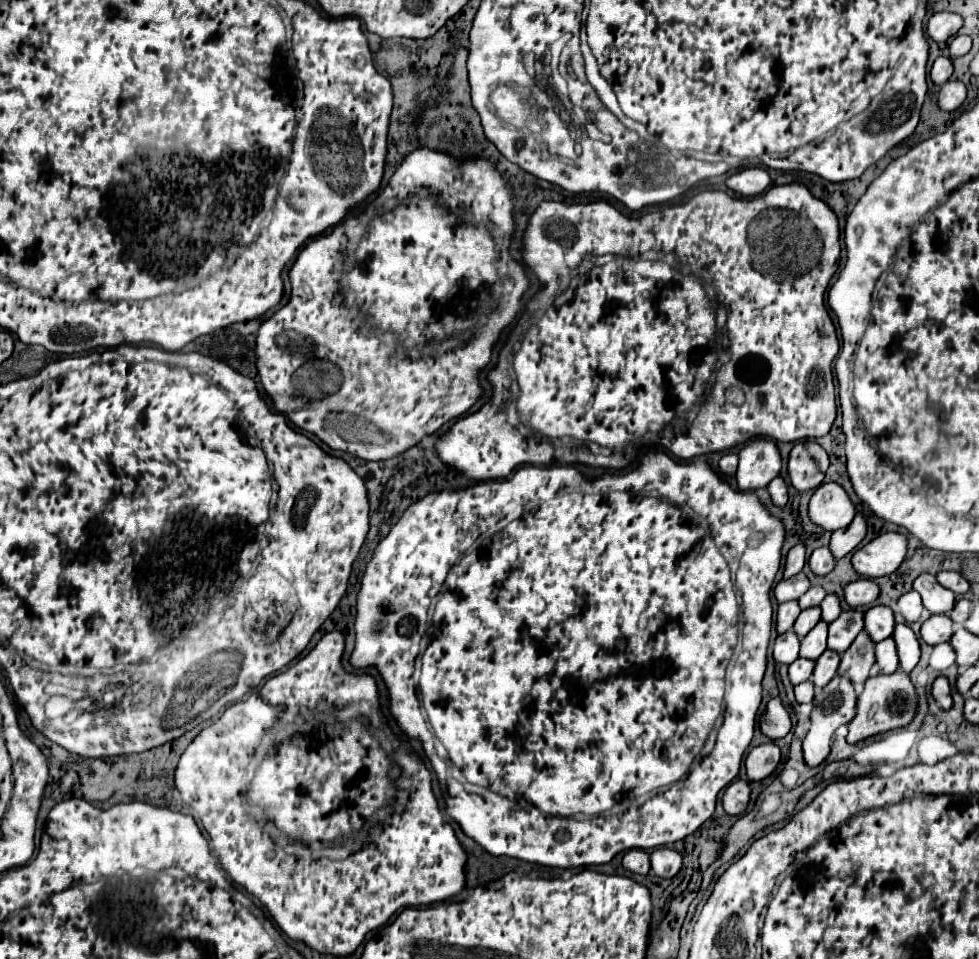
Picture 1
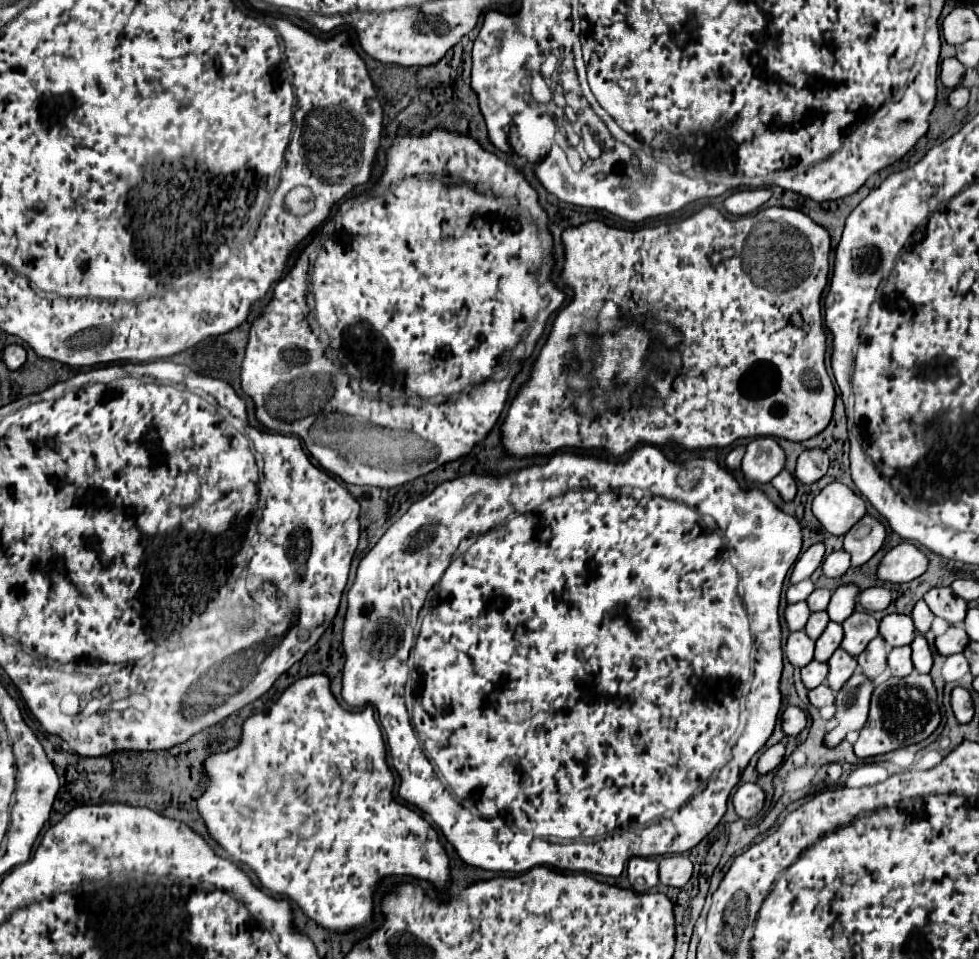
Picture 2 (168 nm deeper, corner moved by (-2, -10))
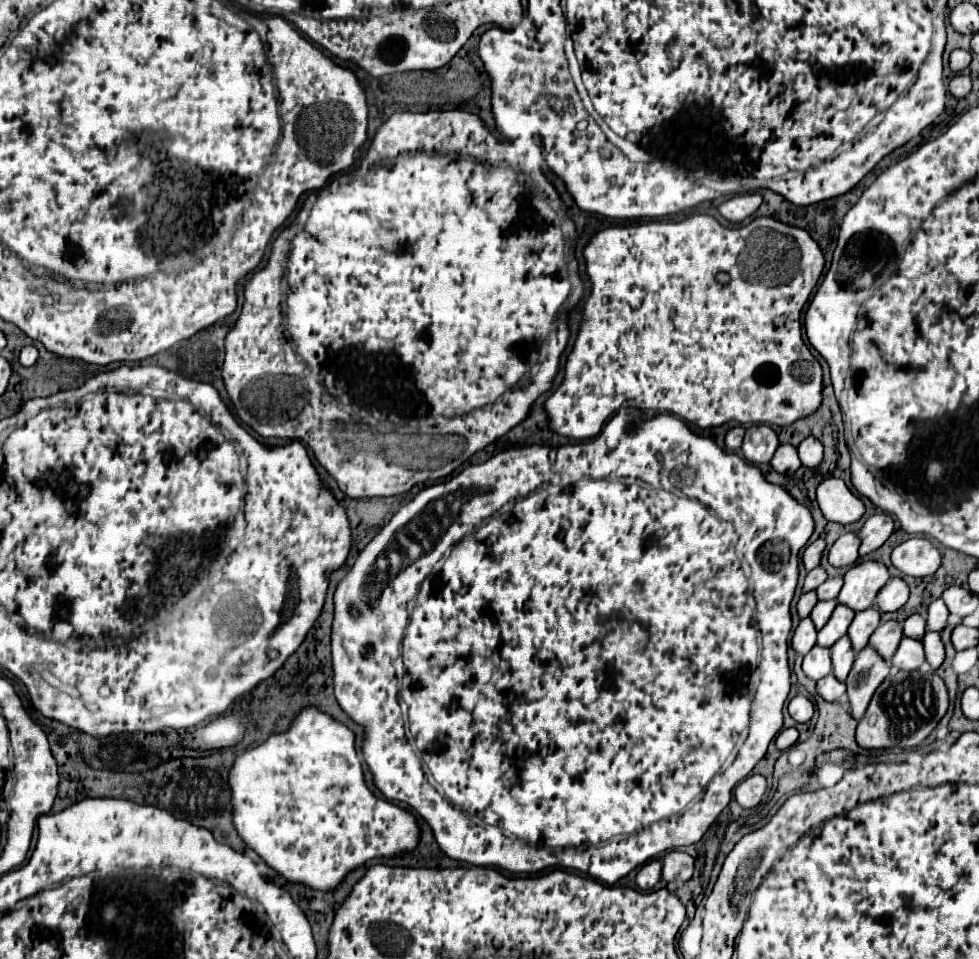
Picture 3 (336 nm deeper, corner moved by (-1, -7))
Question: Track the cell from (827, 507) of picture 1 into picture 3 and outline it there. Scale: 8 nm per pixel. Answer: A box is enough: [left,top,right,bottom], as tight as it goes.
[816,477,864,523]

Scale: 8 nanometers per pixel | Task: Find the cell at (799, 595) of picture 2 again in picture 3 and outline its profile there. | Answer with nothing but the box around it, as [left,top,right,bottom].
[804,565,828,591]

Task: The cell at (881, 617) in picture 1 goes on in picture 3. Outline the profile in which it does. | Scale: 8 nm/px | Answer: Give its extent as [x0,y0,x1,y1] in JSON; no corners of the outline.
[904,615,926,639]

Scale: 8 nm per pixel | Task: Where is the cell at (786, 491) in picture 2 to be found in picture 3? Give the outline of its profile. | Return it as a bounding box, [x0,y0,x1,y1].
[770,443,802,473]

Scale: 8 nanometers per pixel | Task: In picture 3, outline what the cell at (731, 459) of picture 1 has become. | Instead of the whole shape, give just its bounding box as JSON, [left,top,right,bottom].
[726,427,744,451]

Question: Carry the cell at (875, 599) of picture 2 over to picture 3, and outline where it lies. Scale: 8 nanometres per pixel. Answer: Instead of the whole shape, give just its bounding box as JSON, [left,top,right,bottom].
[876,577,910,611]

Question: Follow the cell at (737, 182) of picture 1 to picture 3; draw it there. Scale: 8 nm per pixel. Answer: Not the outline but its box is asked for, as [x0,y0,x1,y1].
[718,193,762,223]

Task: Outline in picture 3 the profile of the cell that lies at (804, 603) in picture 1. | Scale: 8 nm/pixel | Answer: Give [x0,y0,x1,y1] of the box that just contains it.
[816,575,842,599]

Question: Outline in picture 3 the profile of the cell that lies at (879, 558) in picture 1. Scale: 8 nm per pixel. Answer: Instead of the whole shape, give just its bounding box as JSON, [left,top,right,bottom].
[892,537,942,577]

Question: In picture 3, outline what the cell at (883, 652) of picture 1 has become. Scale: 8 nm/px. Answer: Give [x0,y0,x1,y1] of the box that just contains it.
[892,637,924,671]

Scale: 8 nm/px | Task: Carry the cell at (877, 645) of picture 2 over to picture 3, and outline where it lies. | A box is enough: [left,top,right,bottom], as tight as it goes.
[870,621,904,663]

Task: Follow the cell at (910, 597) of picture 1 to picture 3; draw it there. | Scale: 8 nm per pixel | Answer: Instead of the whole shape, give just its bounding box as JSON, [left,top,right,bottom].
[926,599,948,631]

